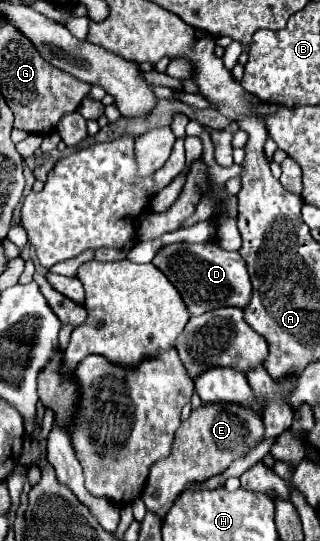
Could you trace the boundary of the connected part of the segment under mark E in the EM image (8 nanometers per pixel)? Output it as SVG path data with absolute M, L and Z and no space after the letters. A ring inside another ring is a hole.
M202 405L192 411L192 415L182 421L180 429L176 431L172 455L156 463L146 479L144 491L140 499L146 505L146 511L154 513L156 517L164 519L166 511L174 505L174 499L186 491L190 483L206 481L214 475L220 475L234 459L246 455L254 449L262 439L262 417L254 415L236 405Z

